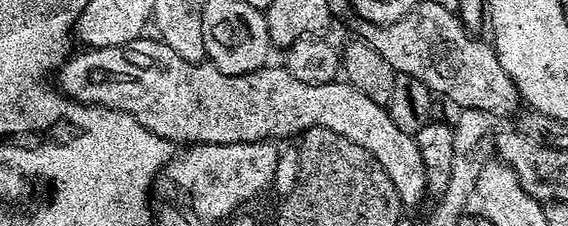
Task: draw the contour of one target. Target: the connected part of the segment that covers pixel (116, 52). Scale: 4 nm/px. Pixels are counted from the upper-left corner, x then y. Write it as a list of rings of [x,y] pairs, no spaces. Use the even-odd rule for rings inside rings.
[[[141,38],[134,42],[126,42],[122,46],[114,46],[113,48],[88,48],[80,50],[77,54],[69,55],[68,59],[58,70],[60,76],[59,91],[63,92],[69,100],[78,100],[82,104],[96,104],[99,108],[112,108],[115,112],[125,112],[130,114],[142,126],[146,126],[146,130],[150,130],[154,134],[158,134],[162,138],[171,140],[180,146],[191,146],[193,144],[233,144],[234,142],[258,142],[259,140],[268,140],[280,142],[283,136],[299,137],[305,132],[309,132],[311,128],[325,128],[326,130],[334,130],[334,134],[342,134],[342,138],[350,138],[350,142],[358,142],[358,146],[362,146],[362,150],[370,150],[370,154],[374,154],[374,158],[378,158],[378,163],[382,165],[382,170],[386,170],[386,174],[390,174],[390,182],[394,182],[394,190],[398,190],[398,198],[401,205],[405,209],[416,208],[423,202],[424,196],[428,192],[428,179],[424,173],[422,166],[422,154],[418,154],[418,146],[416,145],[416,137],[406,134],[406,130],[398,130],[398,126],[394,126],[394,118],[390,118],[387,107],[366,98],[366,94],[362,94],[362,90],[358,90],[354,85],[347,82],[333,82],[330,84],[311,84],[310,82],[298,82],[298,78],[294,78],[294,74],[290,74],[282,66],[265,66],[254,70],[250,74],[222,74],[222,70],[218,70],[210,62],[201,62],[199,64],[191,64],[186,62],[186,58],[178,58],[178,53],[170,50],[170,46],[166,46],[163,40],[159,38]]]

